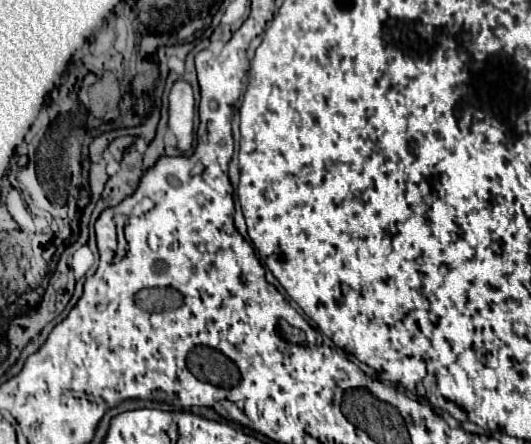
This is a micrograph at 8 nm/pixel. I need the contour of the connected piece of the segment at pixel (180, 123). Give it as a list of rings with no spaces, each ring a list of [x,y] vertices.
[[[177,79],[169,91],[169,129],[177,137],[177,147],[187,151],[191,147],[191,131],[193,131],[193,89],[187,81]]]

